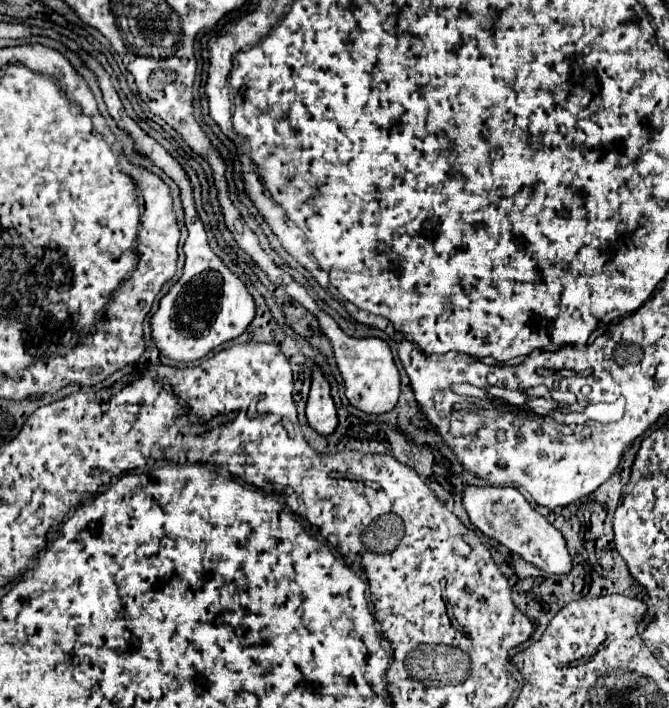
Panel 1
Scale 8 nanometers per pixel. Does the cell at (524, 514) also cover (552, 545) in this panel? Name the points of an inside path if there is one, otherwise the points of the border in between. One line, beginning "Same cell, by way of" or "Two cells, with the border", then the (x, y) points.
Same cell, by way of (536, 529)

